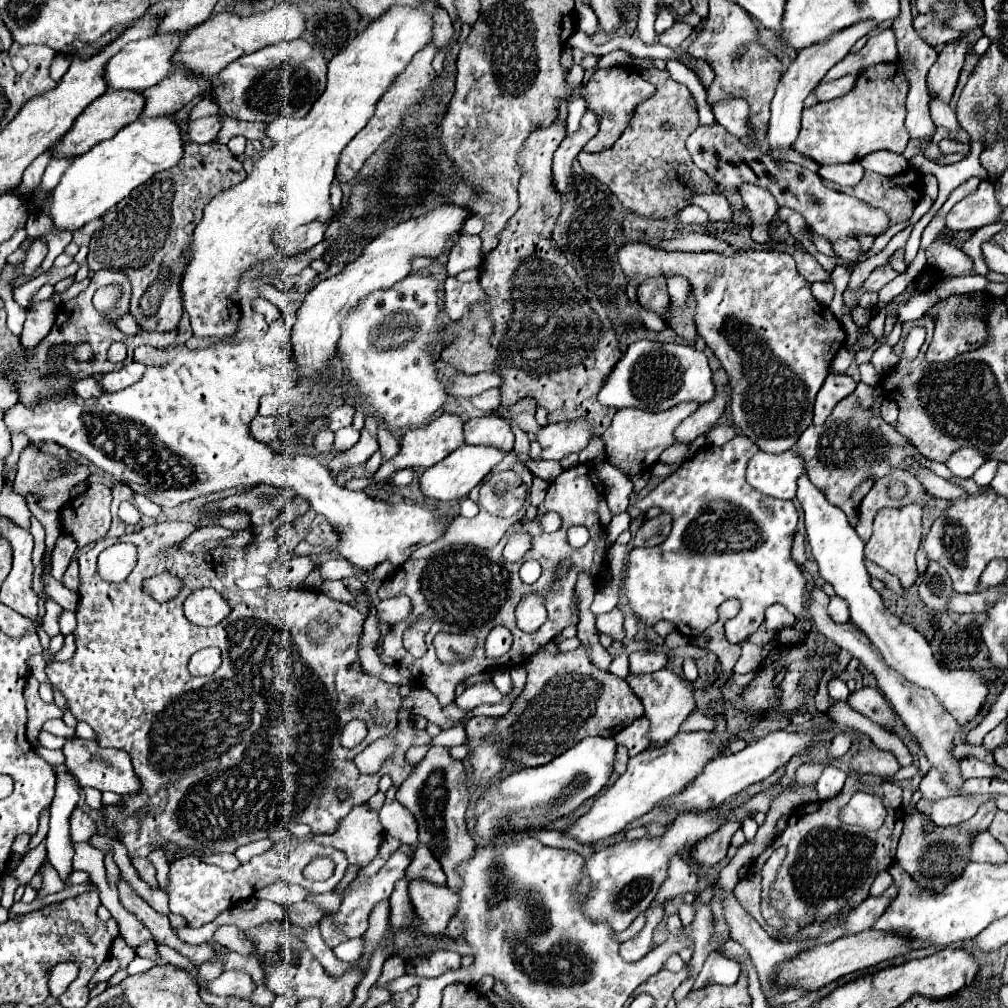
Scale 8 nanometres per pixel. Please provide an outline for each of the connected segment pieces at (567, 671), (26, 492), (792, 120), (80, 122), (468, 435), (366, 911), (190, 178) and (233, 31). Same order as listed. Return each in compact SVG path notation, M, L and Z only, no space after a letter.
M586 646L554 656L536 652L524 668L528 672L526 688L508 714L500 718L476 716L464 722L468 740L498 736L508 748L508 758L520 766L542 766L584 736L614 736L632 720L644 716L642 702L632 694L626 680L598 670Z
M28 446L22 456L20 456L20 462L18 462L18 472L16 472L16 478L14 478L14 484L12 484L12 490L22 494L24 498L28 498L30 494L34 496L36 504L46 510L46 512L54 512L54 510L60 510L62 506L70 498L70 490L80 484L82 480L86 480L90 476L90 470L86 466L76 466L74 470L70 470L68 474L62 474L62 464L54 458L50 458L48 454L40 454L38 448L34 446Z
M864 20L864 22L856 22L850 28L838 30L834 32L828 40L812 44L804 50L798 52L796 60L788 66L788 70L782 74L778 88L776 88L776 96L772 100L772 116L768 122L768 144L770 148L792 148L792 142L796 140L798 132L800 132L800 112L802 112L802 102L804 98L820 84L820 80L824 78L824 74L836 64L840 62L846 54L850 54L850 48L862 38L868 36L874 28L878 26L878 22L874 20Z
M108 90L108 92L104 92L76 118L72 130L64 136L64 140L52 148L54 156L80 156L80 154L88 152L92 146L96 146L98 142L116 136L122 126L126 126L128 122L132 122L140 116L140 110L144 110L144 104L146 104L144 92L138 92L138 90Z
M492 414L492 416L470 418L464 424L464 440L466 444L486 444L486 446L500 446L504 450L512 450L514 434L506 418Z
M396 850L396 852L390 856L390 860L384 864L384 868L382 868L374 878L364 880L364 882L354 880L354 888L350 890L350 894L344 894L344 896L342 896L340 910L334 912L334 914L330 914L332 920L344 930L344 934L348 934L348 938L362 936L362 934L368 930L368 916L370 916L370 910L372 910L378 902L390 898L390 894L392 894L396 882L404 878L404 872L406 872L408 864L410 864L410 856L404 854L404 852L400 852L400 850Z
M218 142L184 146L184 158L178 166L154 174L148 182L130 192L116 212L102 216L100 228L92 234L88 266L124 270L132 278L132 304L130 314L146 332L174 330L182 316L182 290L180 280L188 260L184 258L196 224L202 218L204 206L222 190L242 182L246 172L228 146Z
M280 2L278 6L274 6L266 12L254 12L250 16L214 12L206 22L202 22L200 26L194 26L194 30L190 30L184 36L184 44L180 44L174 60L178 64L182 64L182 68L192 70L196 74L216 76L230 62L238 60L244 54L252 54L270 44L300 38L306 32L306 22L308 22L306 14L294 2Z

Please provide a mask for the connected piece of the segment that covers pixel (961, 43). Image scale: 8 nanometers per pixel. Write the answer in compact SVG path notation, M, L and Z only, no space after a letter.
M982 26L970 28L966 30L960 38L948 42L944 46L944 50L938 54L938 60L934 62L934 66L928 72L928 90L936 96L940 96L944 102L950 102L952 92L956 88L964 58L968 54L968 50L974 46L974 42L978 38L982 38Z

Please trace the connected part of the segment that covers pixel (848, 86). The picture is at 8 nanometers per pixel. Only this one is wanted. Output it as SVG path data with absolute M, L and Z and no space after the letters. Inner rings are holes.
M844 76L840 80L820 84L816 88L816 94L818 94L818 100L834 100L834 98L846 96L854 86L856 86L856 76Z

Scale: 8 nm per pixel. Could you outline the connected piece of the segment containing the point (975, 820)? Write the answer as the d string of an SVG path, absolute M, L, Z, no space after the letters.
M988 800L986 804L982 804L978 808L978 812L962 824L956 826L934 826L930 824L922 812L912 812L904 818L904 830L898 842L898 858L896 862L910 874L910 878L920 886L920 890L928 890L928 892L942 892L946 888L948 882L956 880L962 876L964 868L970 862L970 852L972 852L972 842L974 836L984 832L996 812L996 804L992 800Z

